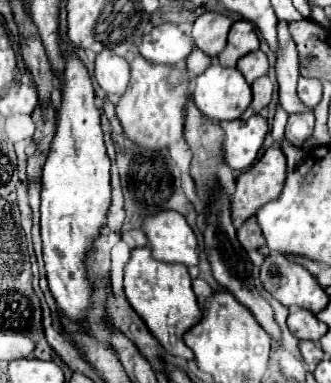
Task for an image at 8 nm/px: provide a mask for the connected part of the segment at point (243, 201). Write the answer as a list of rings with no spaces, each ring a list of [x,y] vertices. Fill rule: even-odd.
[[[271,145],[263,157],[237,177],[237,187],[231,199],[233,219],[249,219],[267,201],[275,199],[285,183],[285,155],[277,145]]]

